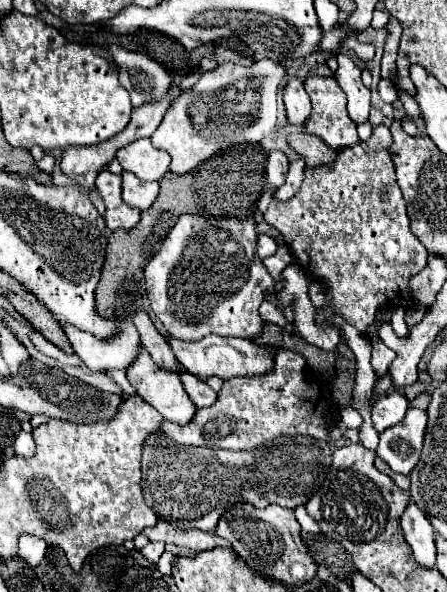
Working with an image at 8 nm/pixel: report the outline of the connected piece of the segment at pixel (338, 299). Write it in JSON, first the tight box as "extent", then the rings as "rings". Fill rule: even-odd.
{"extent":[264,125,428,333],"rings":[[[386,125],[374,127],[368,141],[360,141],[352,147],[342,149],[332,165],[306,167],[298,195],[294,195],[288,203],[272,199],[274,203],[270,203],[270,207],[264,213],[266,223],[276,227],[284,235],[284,241],[296,255],[298,263],[306,269],[306,273],[318,281],[320,279],[328,281],[326,291],[332,305],[316,311],[318,325],[336,327],[330,315],[340,313],[350,325],[366,333],[366,329],[374,323],[380,305],[392,303],[392,305],[402,305],[404,309],[412,305],[408,281],[412,275],[420,273],[426,267],[428,255],[422,243],[410,231],[406,203],[396,183],[396,169],[390,159],[388,147],[390,147],[390,129]]]}

